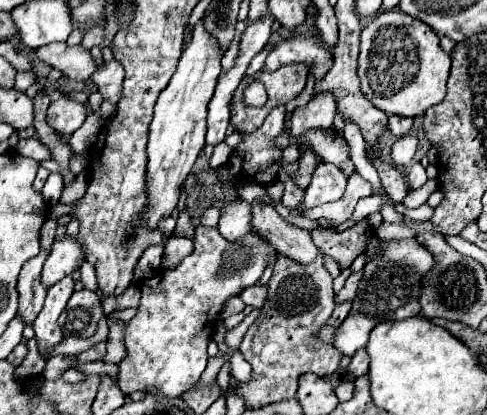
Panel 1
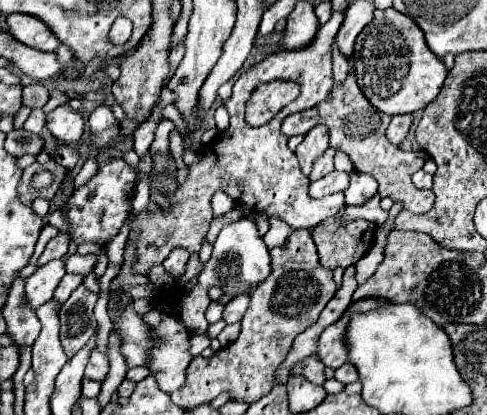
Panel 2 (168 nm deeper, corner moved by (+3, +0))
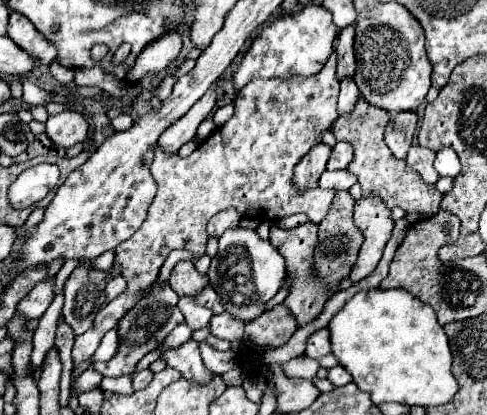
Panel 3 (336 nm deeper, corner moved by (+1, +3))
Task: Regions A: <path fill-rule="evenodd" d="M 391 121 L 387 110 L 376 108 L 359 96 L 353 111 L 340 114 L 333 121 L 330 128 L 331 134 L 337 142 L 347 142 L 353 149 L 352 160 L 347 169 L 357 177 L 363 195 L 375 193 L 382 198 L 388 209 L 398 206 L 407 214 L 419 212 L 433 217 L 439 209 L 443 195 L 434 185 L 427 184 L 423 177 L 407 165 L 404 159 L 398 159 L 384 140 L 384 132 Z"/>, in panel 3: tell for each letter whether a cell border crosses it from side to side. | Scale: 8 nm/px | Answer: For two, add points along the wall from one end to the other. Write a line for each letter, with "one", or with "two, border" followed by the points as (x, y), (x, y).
A: one

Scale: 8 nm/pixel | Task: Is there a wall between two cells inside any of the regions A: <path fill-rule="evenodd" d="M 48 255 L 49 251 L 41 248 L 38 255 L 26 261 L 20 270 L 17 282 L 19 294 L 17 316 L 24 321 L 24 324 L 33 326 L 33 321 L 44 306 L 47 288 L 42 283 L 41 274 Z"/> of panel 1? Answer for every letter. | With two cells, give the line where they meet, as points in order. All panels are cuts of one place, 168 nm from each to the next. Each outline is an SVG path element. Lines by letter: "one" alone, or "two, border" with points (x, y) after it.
A: one

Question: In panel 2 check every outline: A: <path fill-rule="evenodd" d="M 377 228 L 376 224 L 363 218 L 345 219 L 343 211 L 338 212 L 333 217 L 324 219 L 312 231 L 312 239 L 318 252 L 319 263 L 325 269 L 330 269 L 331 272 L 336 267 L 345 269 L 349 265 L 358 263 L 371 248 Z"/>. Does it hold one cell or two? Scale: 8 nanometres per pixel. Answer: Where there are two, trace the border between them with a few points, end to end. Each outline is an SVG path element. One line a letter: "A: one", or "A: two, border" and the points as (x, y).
A: one

